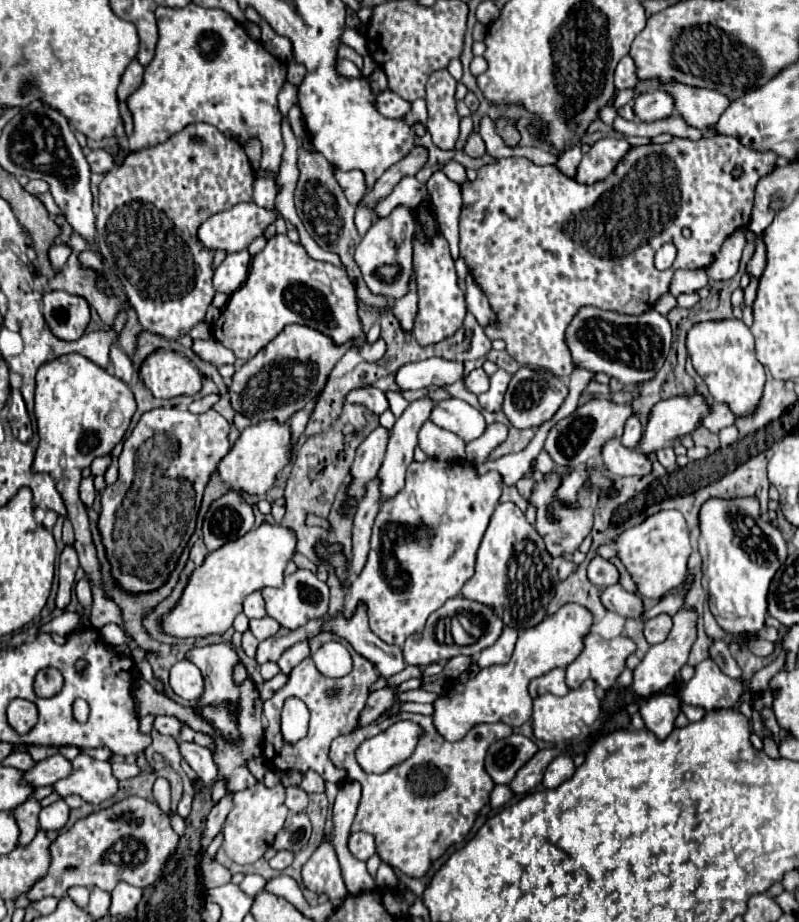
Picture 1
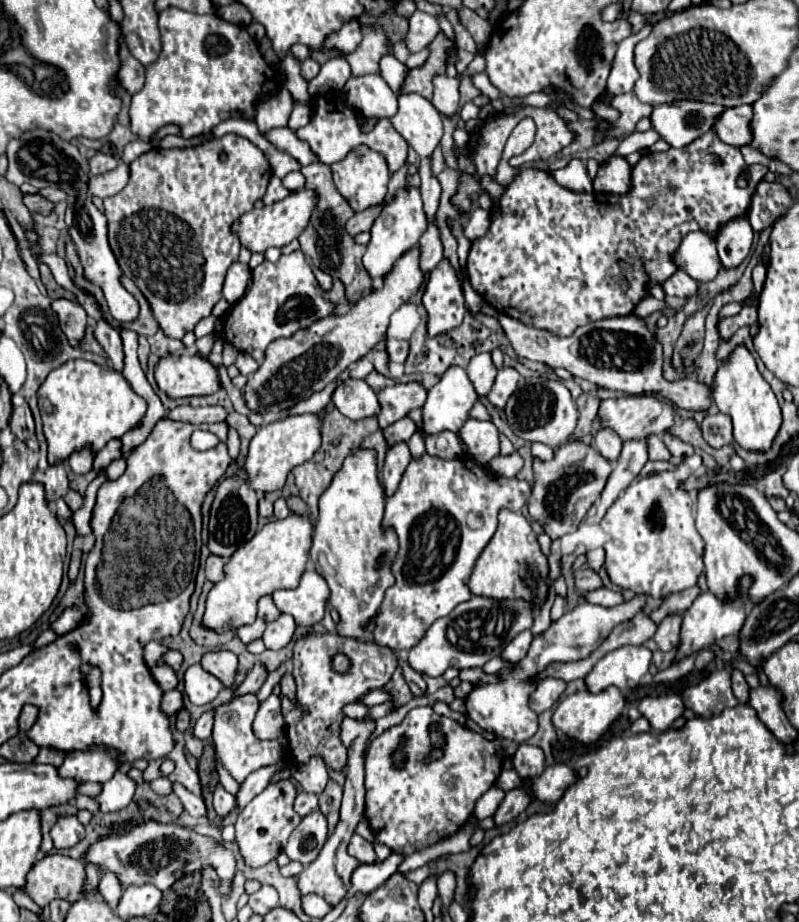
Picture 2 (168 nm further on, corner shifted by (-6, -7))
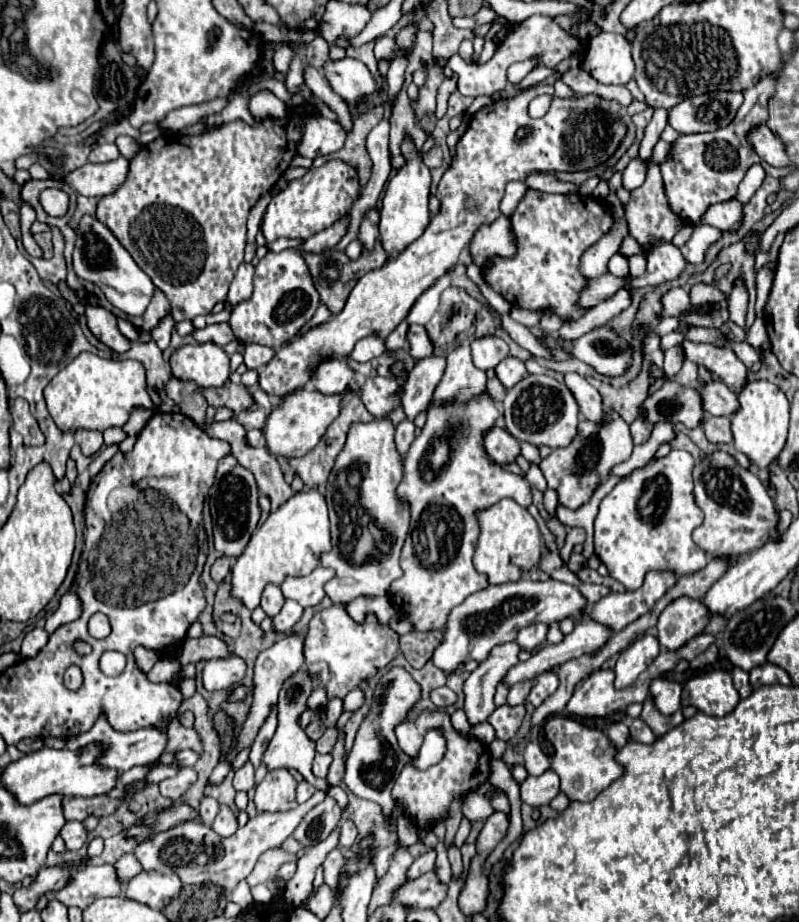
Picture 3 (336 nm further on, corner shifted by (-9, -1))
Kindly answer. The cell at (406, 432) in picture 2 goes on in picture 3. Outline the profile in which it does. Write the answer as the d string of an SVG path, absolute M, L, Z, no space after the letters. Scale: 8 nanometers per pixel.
M434 355L416 361L416 367L408 373L402 391L402 407L408 421L414 421L418 413L428 409L432 401L432 393L442 379L444 367L446 367L446 359Z

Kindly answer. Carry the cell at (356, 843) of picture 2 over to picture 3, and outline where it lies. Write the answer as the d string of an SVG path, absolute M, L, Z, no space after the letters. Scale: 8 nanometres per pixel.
M344 821L342 825L342 835L340 835L340 847L344 849L350 849L358 839L358 829L352 821Z

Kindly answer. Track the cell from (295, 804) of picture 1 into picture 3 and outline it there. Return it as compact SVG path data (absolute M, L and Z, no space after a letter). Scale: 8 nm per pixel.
M302 781L302 783L298 783L298 789L296 789L296 799L298 799L298 803L304 803L304 801L308 801L314 793L316 793L316 789L314 789L310 783Z

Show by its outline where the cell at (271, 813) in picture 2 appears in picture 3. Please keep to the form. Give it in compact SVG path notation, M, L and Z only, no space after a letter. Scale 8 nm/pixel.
M270 771L260 785L256 785L254 805L260 813L278 813L296 809L296 779L286 771Z

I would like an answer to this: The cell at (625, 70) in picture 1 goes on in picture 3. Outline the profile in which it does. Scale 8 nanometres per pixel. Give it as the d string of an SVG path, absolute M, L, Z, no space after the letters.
M600 33L588 41L582 69L606 85L626 85L634 77L634 61L626 35Z

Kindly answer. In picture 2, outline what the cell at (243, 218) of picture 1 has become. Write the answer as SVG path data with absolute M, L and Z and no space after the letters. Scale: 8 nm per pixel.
M299 189L273 205L265 205L261 209L243 213L241 219L233 225L233 231L237 231L241 245L247 247L251 253L265 253L269 247L283 247L297 239L299 233L307 227L307 221L311 219L311 213L315 211L317 203L319 195L313 189Z

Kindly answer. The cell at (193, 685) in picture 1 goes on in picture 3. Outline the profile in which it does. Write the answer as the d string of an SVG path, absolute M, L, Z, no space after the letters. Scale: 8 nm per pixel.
M232 655L228 659L210 659L202 669L202 683L206 691L220 691L238 685L246 673L246 663Z

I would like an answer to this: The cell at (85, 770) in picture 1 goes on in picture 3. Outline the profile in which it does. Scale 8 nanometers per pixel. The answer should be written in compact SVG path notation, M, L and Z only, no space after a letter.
M184 749L184 751L178 751L178 753L174 755L174 763L172 763L172 765L192 767L196 761L198 761L198 755L196 755L192 749Z

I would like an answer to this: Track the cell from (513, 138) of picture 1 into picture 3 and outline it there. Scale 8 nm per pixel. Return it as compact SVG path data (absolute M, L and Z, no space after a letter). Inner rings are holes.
M536 85L520 91L512 99L498 99L472 115L466 133L456 145L458 157L438 185L438 199L442 203L440 213L430 219L426 231L398 257L388 259L380 269L360 277L338 315L282 345L272 361L258 369L260 389L268 395L294 393L312 379L312 373L320 363L348 357L356 341L370 335L386 339L386 335L390 335L408 315L412 303L458 261L464 249L468 249L478 223L492 223L500 215L498 203L508 181L524 181L530 171L582 171L604 163L626 133L620 123L620 109L622 105L616 101L606 101L596 95L560 99L554 95L554 87ZM538 95L552 95L552 103L544 117L532 119L528 115L528 105ZM524 123L528 123L534 133L518 143L514 135ZM466 199L472 199L474 207L468 207Z

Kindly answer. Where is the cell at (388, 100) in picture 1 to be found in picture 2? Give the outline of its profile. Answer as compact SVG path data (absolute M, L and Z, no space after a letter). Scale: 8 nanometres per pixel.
M381 75L351 77L343 95L361 117L393 117L397 113L397 95L389 89Z

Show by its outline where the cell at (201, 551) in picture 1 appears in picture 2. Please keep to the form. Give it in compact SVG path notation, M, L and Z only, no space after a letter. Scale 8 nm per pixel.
M209 555L207 559L207 565L205 565L205 573L207 573L207 579L217 583L223 579L223 565L225 565L225 559L223 557L217 557L217 555Z

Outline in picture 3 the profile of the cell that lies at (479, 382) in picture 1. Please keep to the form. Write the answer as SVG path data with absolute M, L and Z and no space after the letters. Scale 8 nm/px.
M496 335L486 337L486 339L476 339L472 343L474 365L478 369L482 369L482 371L494 369L506 357L508 357L508 345L500 337L496 337Z

